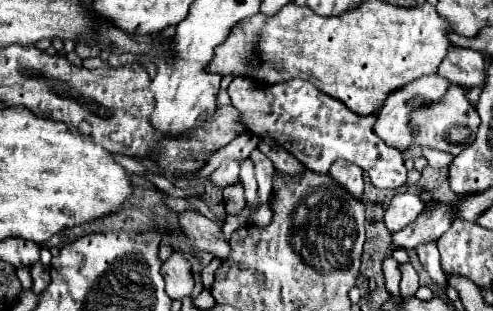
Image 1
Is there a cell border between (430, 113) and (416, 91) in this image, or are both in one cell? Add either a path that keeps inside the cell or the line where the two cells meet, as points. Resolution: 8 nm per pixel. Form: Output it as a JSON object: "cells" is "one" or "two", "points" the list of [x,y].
{"cells":"two","points":[[413,135],[409,127],[411,112],[416,107],[422,107],[423,104],[438,103],[442,97],[446,96],[448,89]]}

